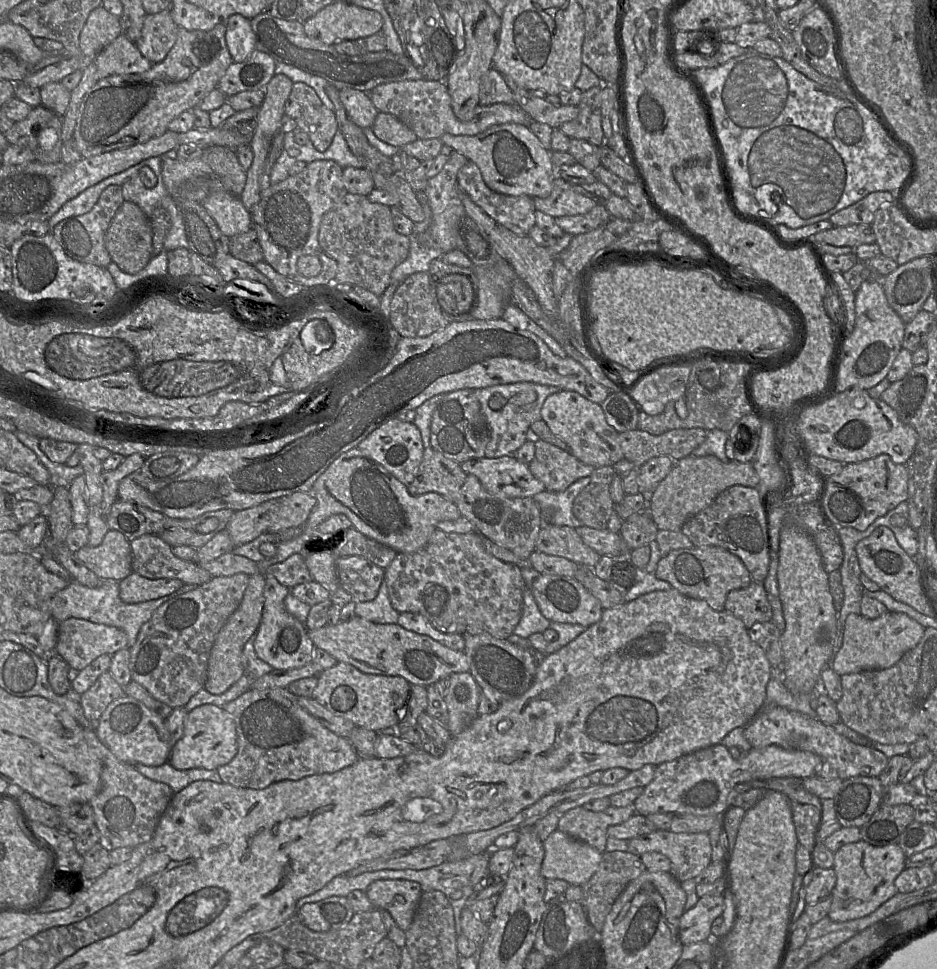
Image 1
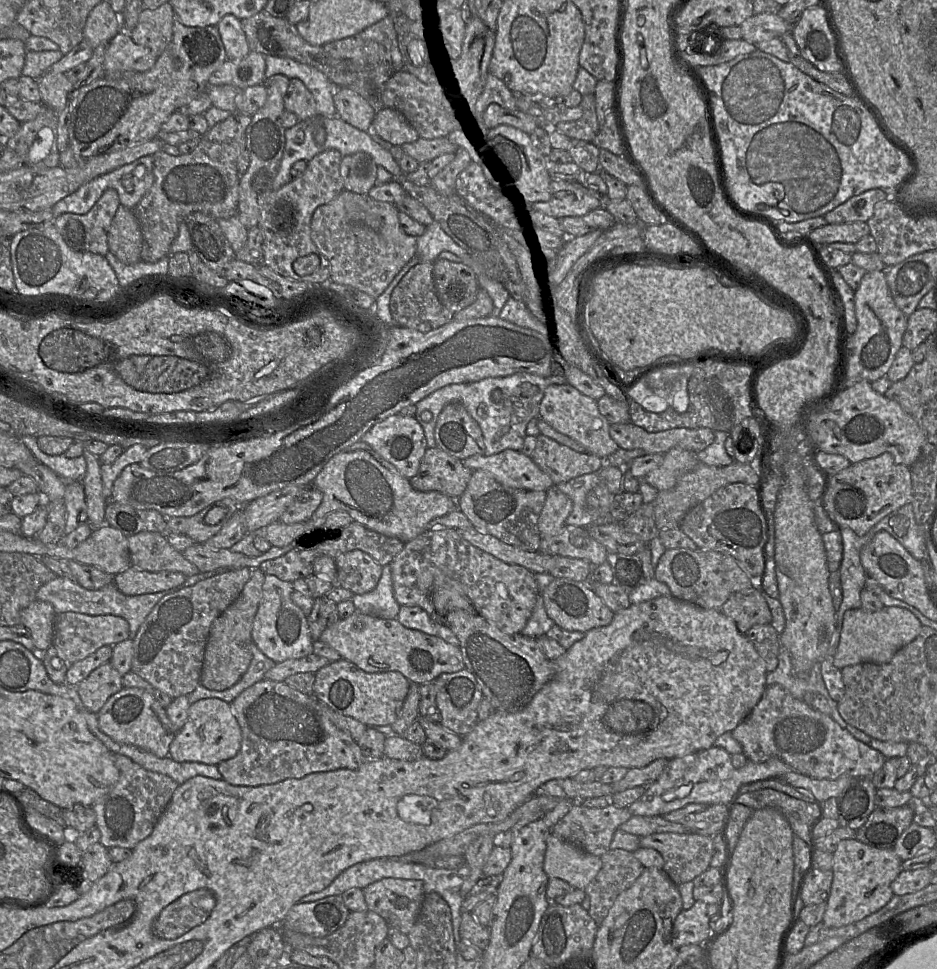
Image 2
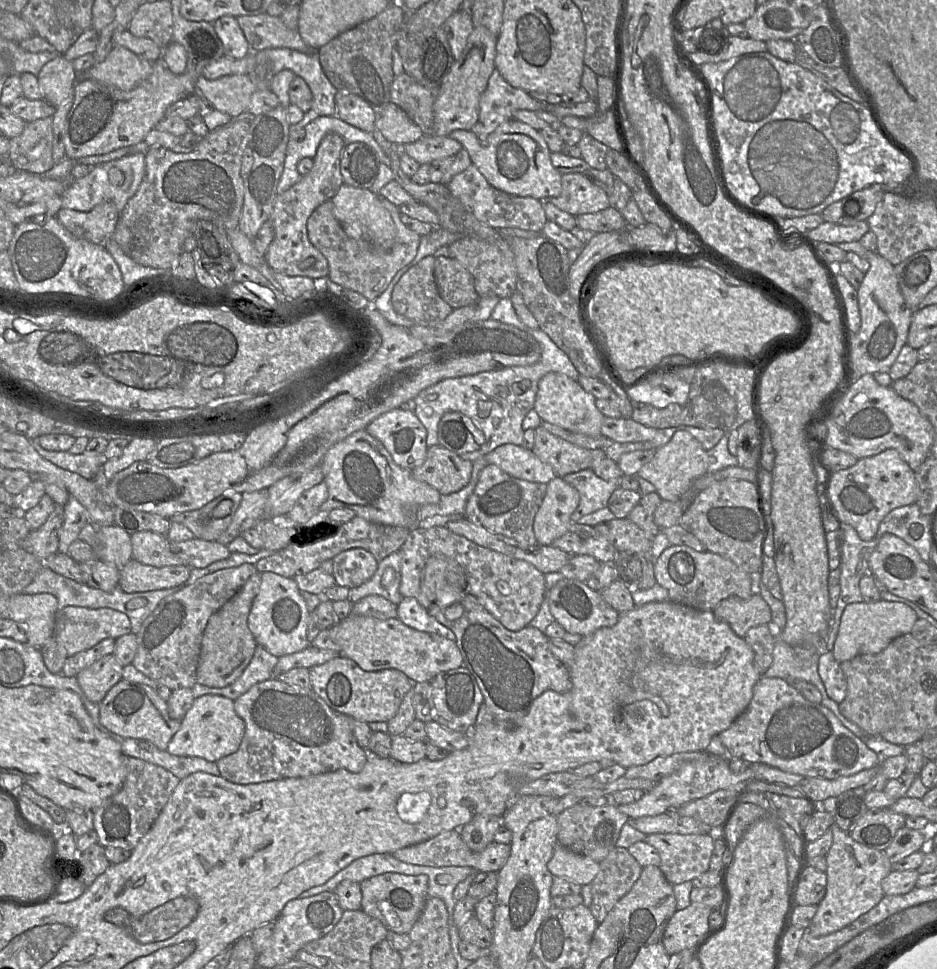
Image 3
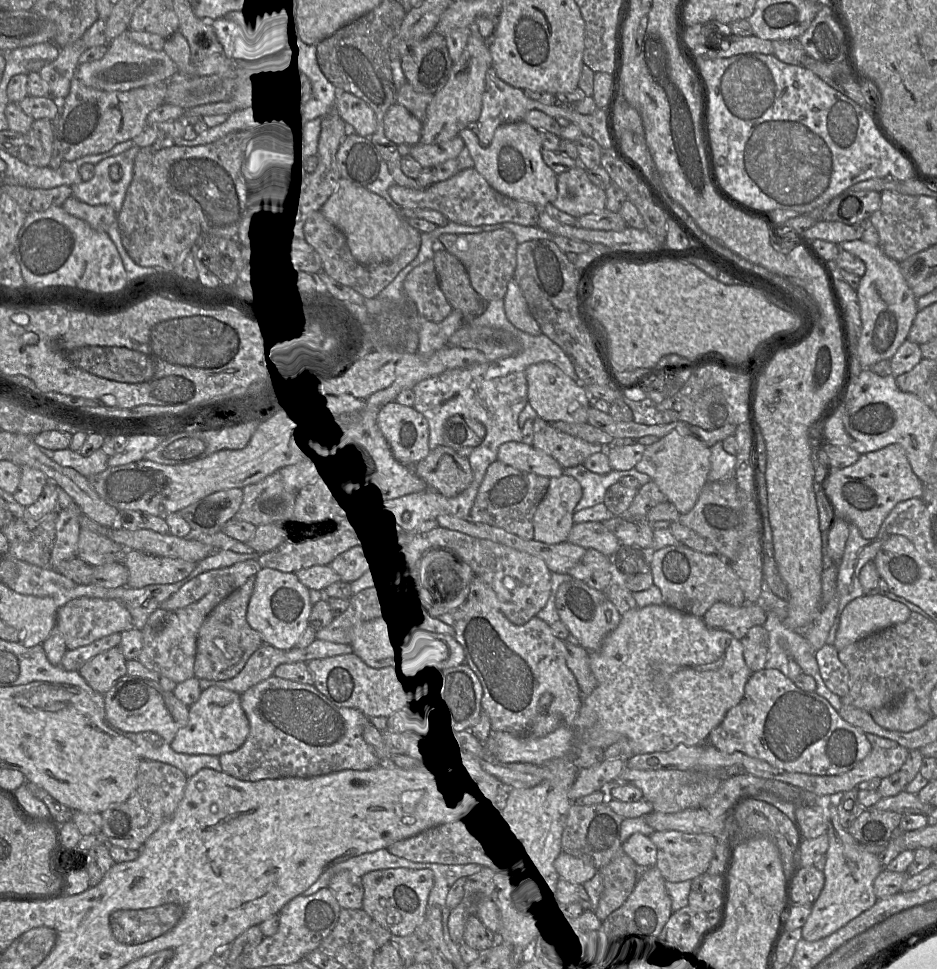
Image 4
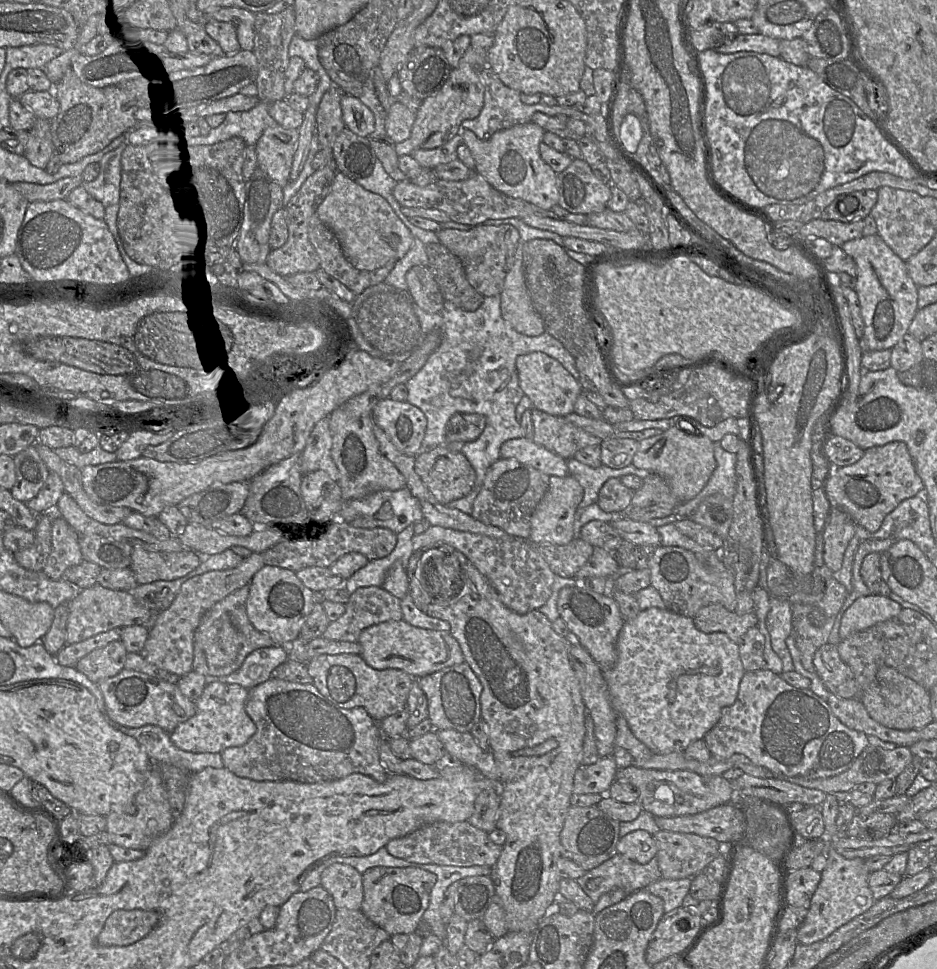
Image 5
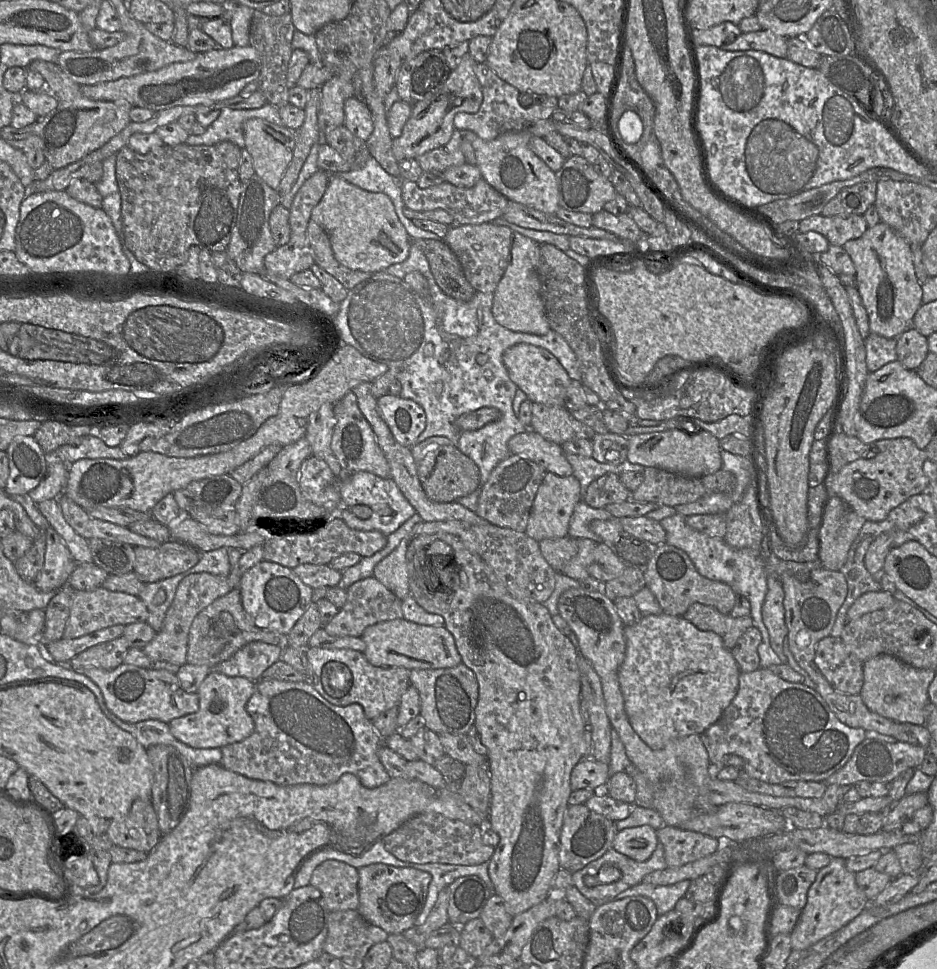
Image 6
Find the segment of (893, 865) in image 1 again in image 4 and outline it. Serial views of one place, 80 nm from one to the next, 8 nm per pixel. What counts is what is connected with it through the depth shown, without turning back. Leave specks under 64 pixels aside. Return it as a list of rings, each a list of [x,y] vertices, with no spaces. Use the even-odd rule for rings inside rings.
[[[831,795],[820,797],[824,802],[824,819],[827,823],[829,848],[826,853],[826,866],[823,870],[825,883],[817,900],[811,906],[811,914],[801,928],[802,938],[817,941],[831,935],[849,921],[870,909],[878,900],[874,881],[883,867],[877,854],[866,850],[839,821],[836,805],[829,804]]]

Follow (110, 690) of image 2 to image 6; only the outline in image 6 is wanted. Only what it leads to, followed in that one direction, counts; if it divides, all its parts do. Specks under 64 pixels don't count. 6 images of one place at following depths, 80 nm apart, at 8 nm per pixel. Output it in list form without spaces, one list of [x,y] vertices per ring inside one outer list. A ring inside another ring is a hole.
[[[122,635],[119,638],[86,649],[71,659],[70,664],[73,669],[113,670],[124,663],[129,647],[128,641]]]

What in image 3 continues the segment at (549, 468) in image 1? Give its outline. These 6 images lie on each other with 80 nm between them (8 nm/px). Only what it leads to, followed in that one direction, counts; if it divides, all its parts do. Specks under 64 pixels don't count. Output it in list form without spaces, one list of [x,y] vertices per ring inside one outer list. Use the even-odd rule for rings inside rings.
[[[541,425],[535,429],[532,452],[549,464],[557,477],[592,469],[606,457],[603,449],[586,449],[569,443],[546,430]]]

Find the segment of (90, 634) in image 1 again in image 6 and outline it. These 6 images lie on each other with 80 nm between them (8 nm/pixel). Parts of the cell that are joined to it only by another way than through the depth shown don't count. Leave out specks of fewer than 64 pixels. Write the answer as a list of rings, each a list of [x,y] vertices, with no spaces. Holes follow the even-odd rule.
[[[102,586],[91,591],[75,591],[66,624],[64,638],[75,639],[114,625],[127,626],[146,622],[149,611],[145,603],[136,595],[110,591]]]

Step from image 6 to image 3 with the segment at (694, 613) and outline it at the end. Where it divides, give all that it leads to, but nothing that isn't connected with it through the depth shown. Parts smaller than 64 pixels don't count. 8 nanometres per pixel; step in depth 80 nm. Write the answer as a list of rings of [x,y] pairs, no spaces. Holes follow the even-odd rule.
[[[759,593],[752,594],[748,599],[738,597],[724,599],[712,612],[741,638],[744,638],[750,628],[768,625],[772,619],[770,607]]]

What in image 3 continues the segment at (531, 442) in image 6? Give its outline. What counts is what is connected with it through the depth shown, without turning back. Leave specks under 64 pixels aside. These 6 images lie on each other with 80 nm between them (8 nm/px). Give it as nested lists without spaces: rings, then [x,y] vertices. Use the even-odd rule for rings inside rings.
[[[503,444],[484,456],[487,464],[498,466],[508,475],[536,483],[548,484],[556,476],[553,468],[542,462],[532,450]]]

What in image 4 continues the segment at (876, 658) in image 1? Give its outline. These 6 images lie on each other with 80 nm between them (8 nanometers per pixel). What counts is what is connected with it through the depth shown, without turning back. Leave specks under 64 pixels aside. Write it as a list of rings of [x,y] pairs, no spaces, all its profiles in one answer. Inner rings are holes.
[[[884,595],[854,599],[842,612],[834,646],[840,651],[869,634],[906,622],[912,611]]]

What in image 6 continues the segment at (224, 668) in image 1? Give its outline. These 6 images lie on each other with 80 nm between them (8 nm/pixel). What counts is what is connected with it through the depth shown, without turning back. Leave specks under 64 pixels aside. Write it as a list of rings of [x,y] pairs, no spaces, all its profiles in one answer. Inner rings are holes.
[[[239,588],[217,598],[193,620],[188,635],[187,663],[214,668],[253,641],[285,646],[285,636],[279,632],[257,627],[245,612]]]

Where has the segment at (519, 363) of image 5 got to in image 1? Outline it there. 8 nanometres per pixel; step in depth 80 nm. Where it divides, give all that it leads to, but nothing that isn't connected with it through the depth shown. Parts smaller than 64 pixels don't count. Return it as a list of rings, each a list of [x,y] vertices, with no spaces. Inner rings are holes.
[[[560,390],[548,396],[541,408],[541,419],[555,436],[569,446],[570,453],[584,464],[594,468],[613,466],[624,458],[619,433],[607,423],[601,406],[575,391]]]

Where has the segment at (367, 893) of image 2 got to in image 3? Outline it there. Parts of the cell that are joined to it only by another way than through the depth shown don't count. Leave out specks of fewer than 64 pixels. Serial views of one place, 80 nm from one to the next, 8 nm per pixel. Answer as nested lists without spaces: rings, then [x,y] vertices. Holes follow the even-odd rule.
[[[384,873],[360,883],[362,890],[361,909],[378,919],[389,930],[398,934],[409,934],[418,920],[428,898],[428,877],[424,874],[405,875]]]

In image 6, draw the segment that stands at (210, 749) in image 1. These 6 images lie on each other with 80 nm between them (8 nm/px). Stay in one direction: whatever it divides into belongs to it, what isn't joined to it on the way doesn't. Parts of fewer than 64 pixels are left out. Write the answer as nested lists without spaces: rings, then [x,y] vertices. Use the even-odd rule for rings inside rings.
[[[211,670],[198,689],[199,710],[170,721],[171,734],[192,748],[222,748],[250,736],[255,724],[246,710],[256,683],[245,677],[229,677]]]

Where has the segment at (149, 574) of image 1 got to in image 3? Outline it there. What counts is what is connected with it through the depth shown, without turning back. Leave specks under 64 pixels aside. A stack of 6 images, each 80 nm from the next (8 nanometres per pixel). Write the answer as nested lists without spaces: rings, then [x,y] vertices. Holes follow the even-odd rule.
[[[150,531],[137,532],[131,536],[131,546],[132,559],[142,564],[158,568],[185,564],[172,552],[166,535]]]

